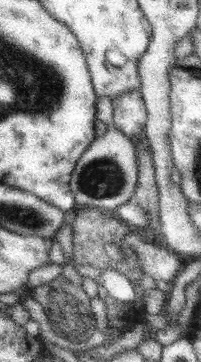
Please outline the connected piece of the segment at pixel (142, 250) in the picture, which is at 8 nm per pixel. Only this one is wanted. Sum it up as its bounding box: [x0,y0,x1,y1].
[123,231,181,283]

